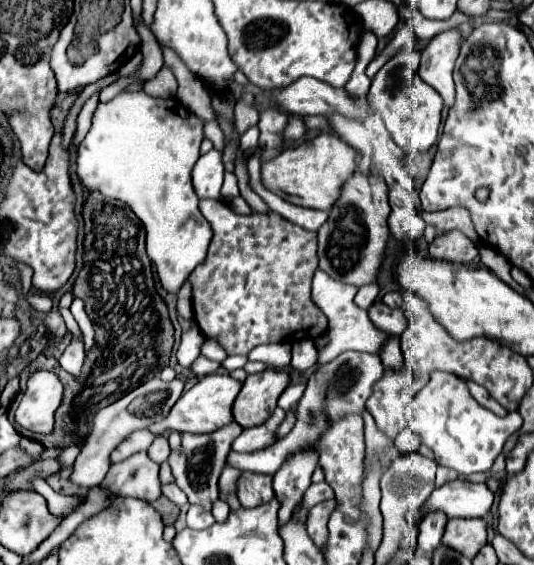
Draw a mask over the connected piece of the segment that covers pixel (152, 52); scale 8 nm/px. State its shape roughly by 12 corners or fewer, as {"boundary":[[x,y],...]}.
{"boundary":[[139,17],[143,71],[149,81],[163,67],[163,53],[155,35]]}

